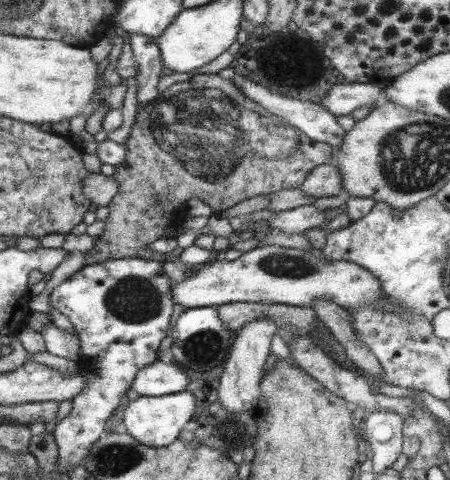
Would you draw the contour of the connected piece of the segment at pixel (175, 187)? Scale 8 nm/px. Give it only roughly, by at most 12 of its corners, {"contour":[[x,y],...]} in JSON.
{"contour":[[217,74],[137,108],[83,266],[171,213],[299,189],[334,149]]}

